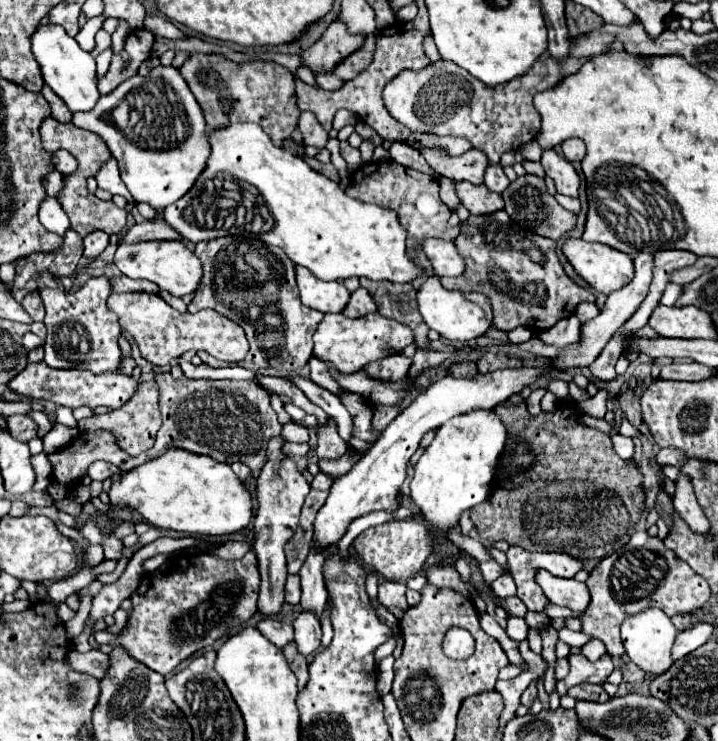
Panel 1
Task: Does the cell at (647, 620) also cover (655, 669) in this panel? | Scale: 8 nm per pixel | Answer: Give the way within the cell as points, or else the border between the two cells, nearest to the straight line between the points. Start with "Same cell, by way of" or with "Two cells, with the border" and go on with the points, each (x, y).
Same cell, by way of (650, 645)

